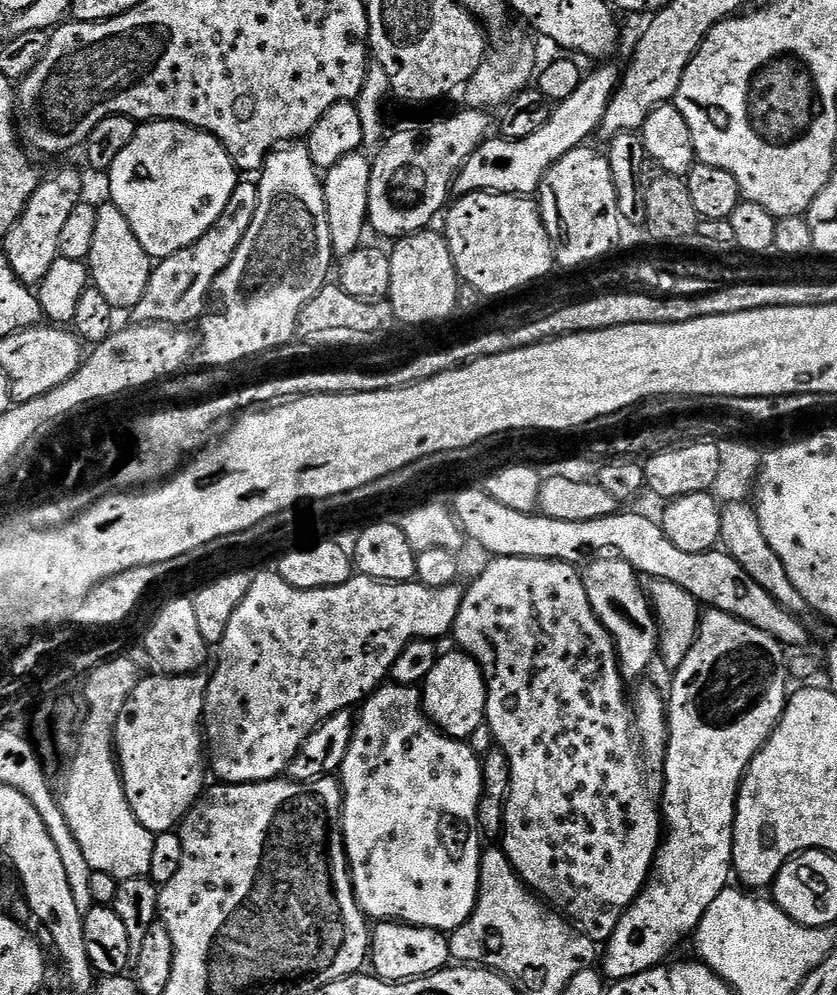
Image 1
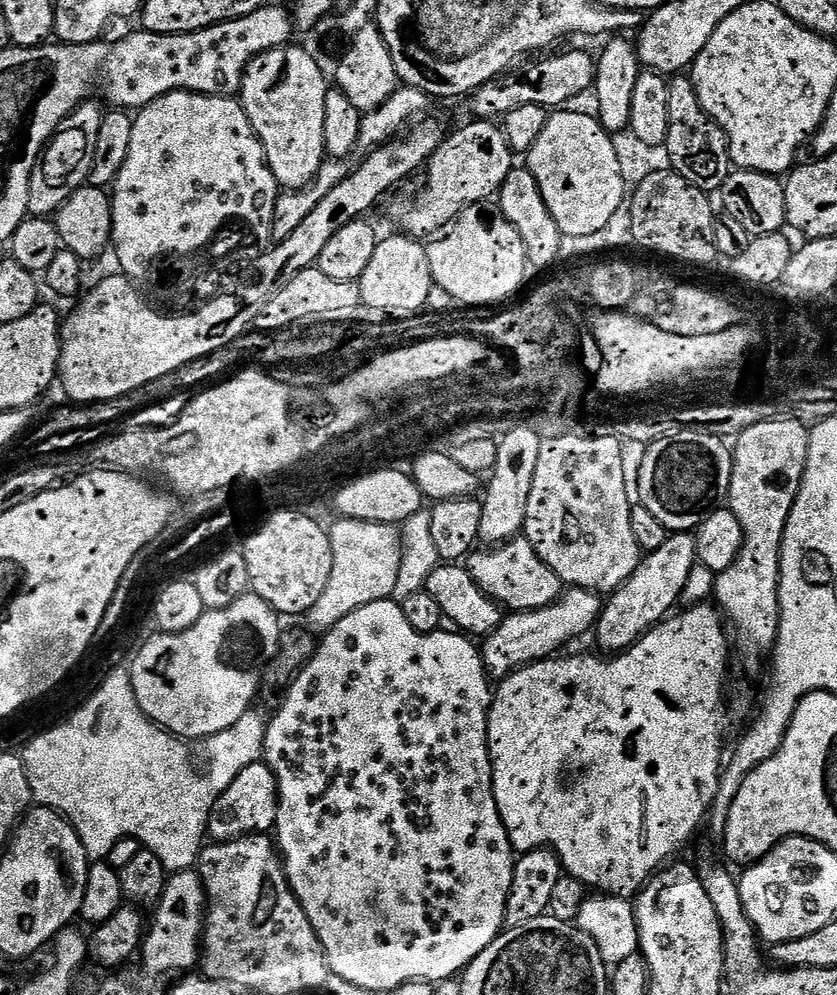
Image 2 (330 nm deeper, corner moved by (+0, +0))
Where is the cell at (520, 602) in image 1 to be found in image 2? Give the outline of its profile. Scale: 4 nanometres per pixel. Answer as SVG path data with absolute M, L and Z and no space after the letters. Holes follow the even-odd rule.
M523 538L507 540L504 544L488 546L483 550L485 552L473 551L467 557L466 567L474 582L478 582L480 589L497 604L512 612L529 612L535 608L544 608L560 599L562 581L558 578L558 574L554 574L554 570L550 570L550 566L546 566L546 562L542 562L542 558L538 558L538 550L534 550L534 546L530 546L528 540Z

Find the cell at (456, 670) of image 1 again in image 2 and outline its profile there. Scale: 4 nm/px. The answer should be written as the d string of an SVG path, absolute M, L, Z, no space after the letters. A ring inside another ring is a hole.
M569 587L560 599L544 608L505 615L503 623L482 640L484 667L489 677L503 678L527 664L555 657L563 644L570 643L575 636L584 636L587 632L589 635L595 629L604 605L605 601L589 588Z

